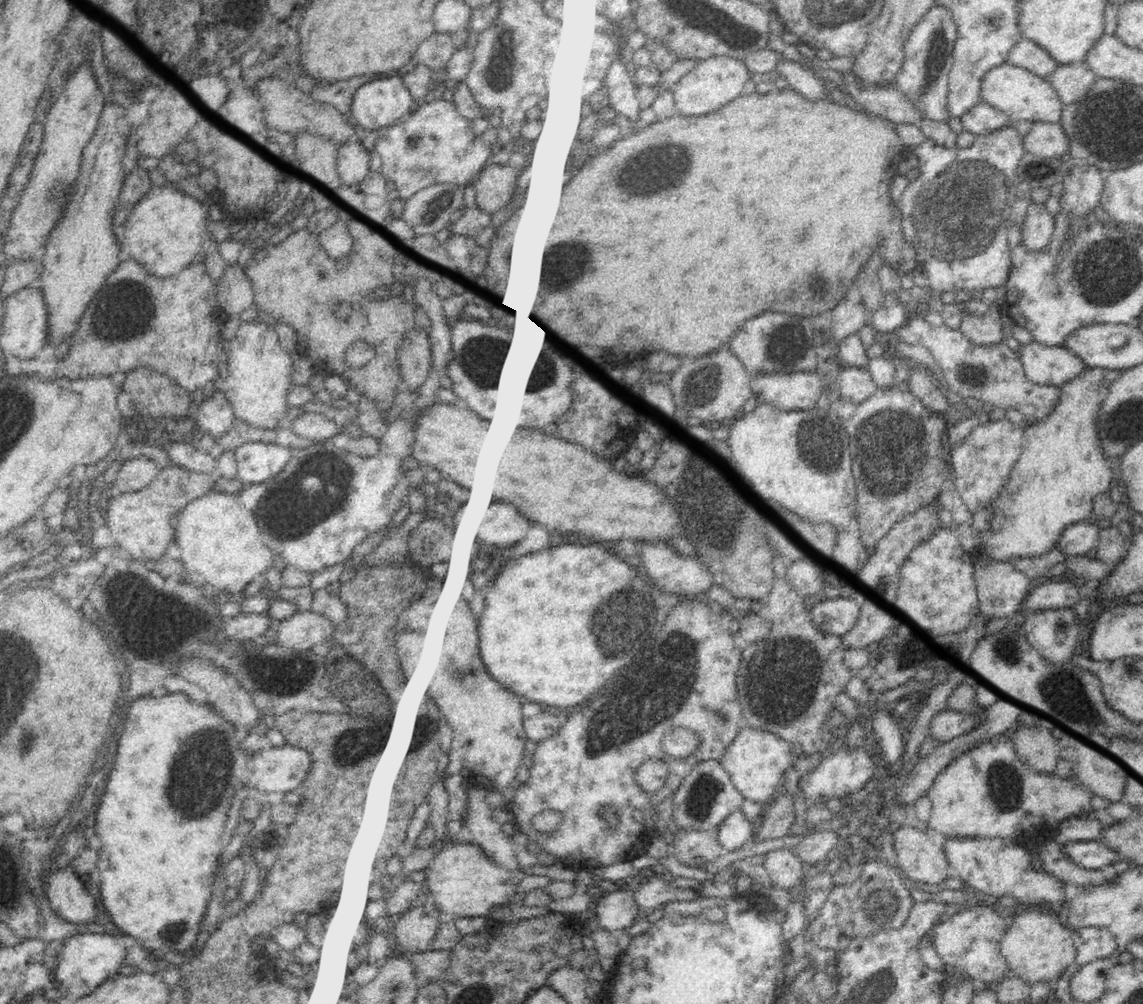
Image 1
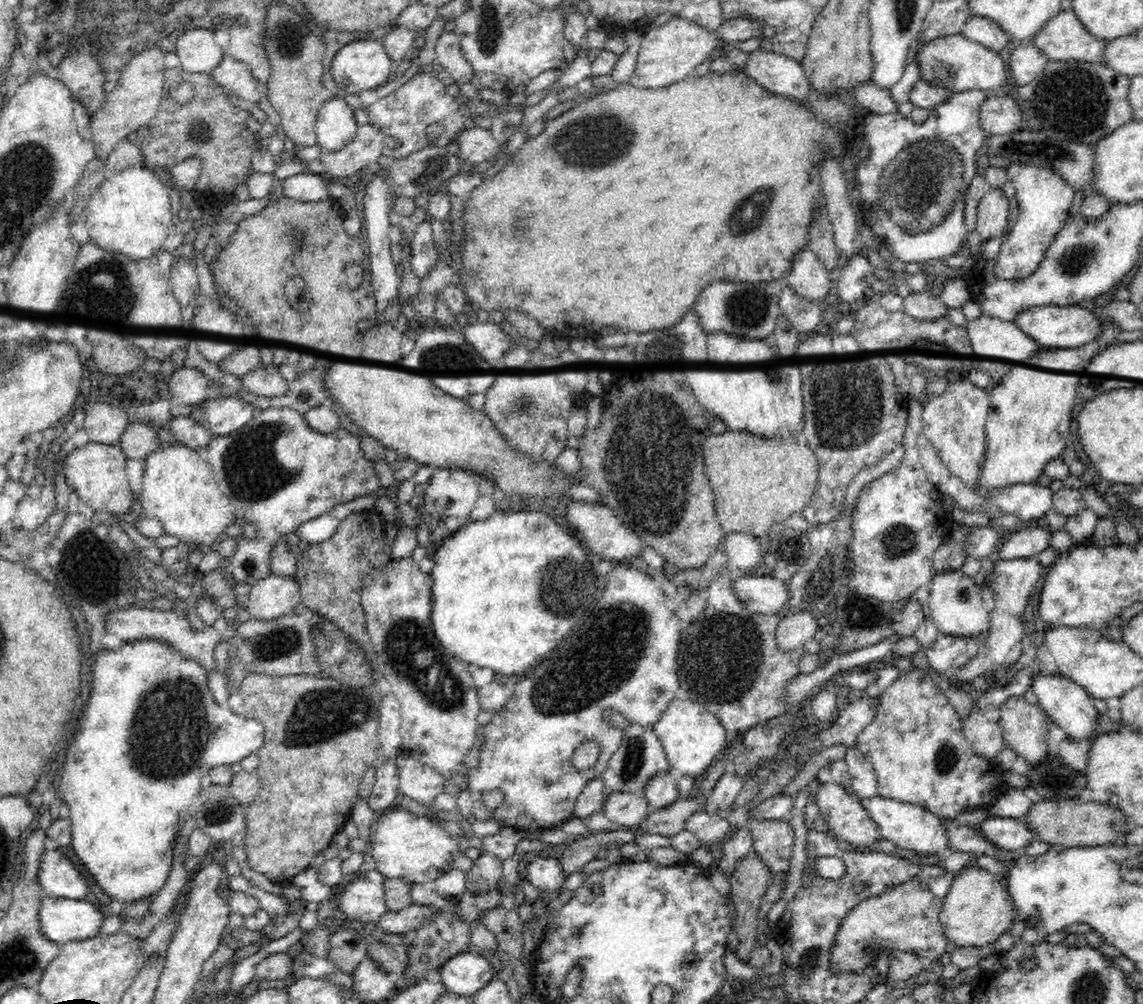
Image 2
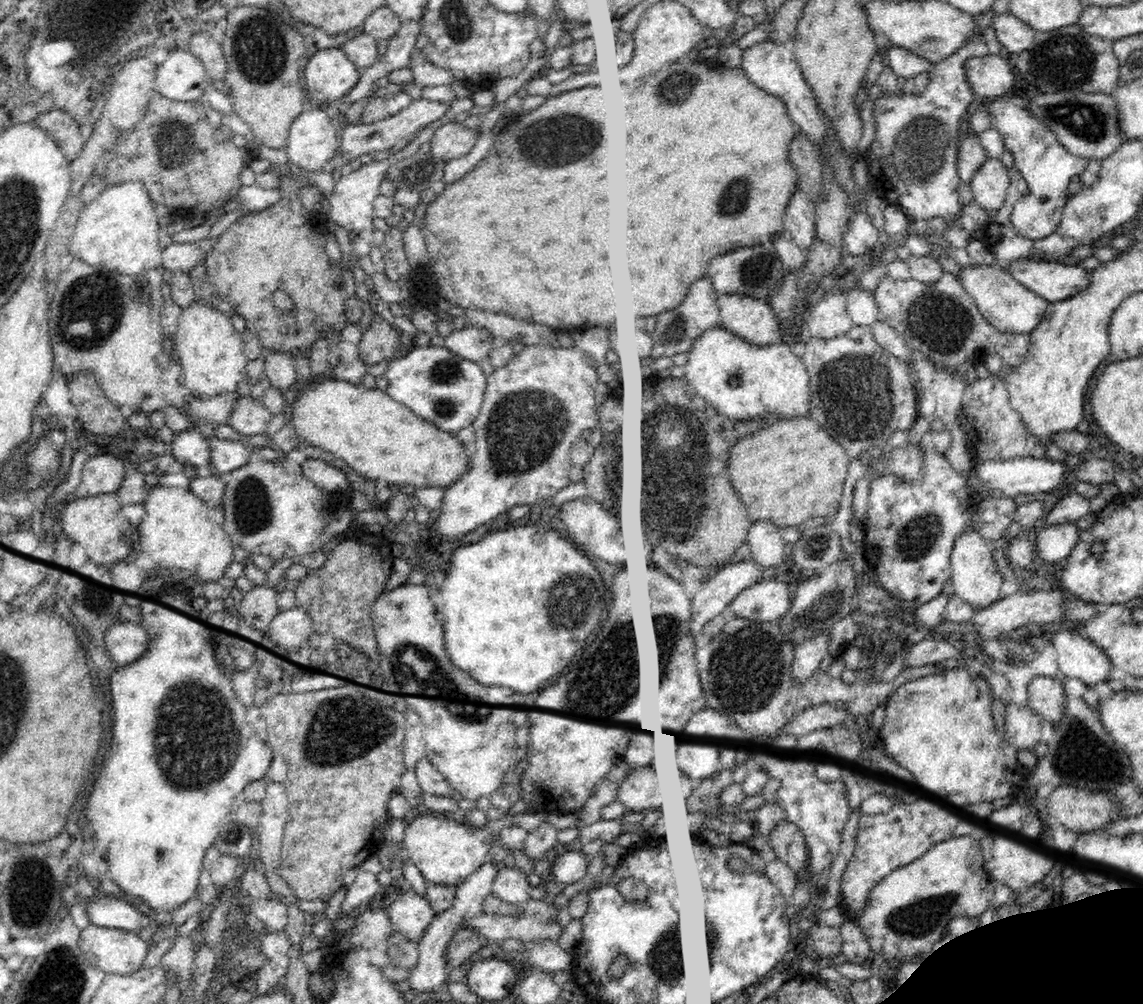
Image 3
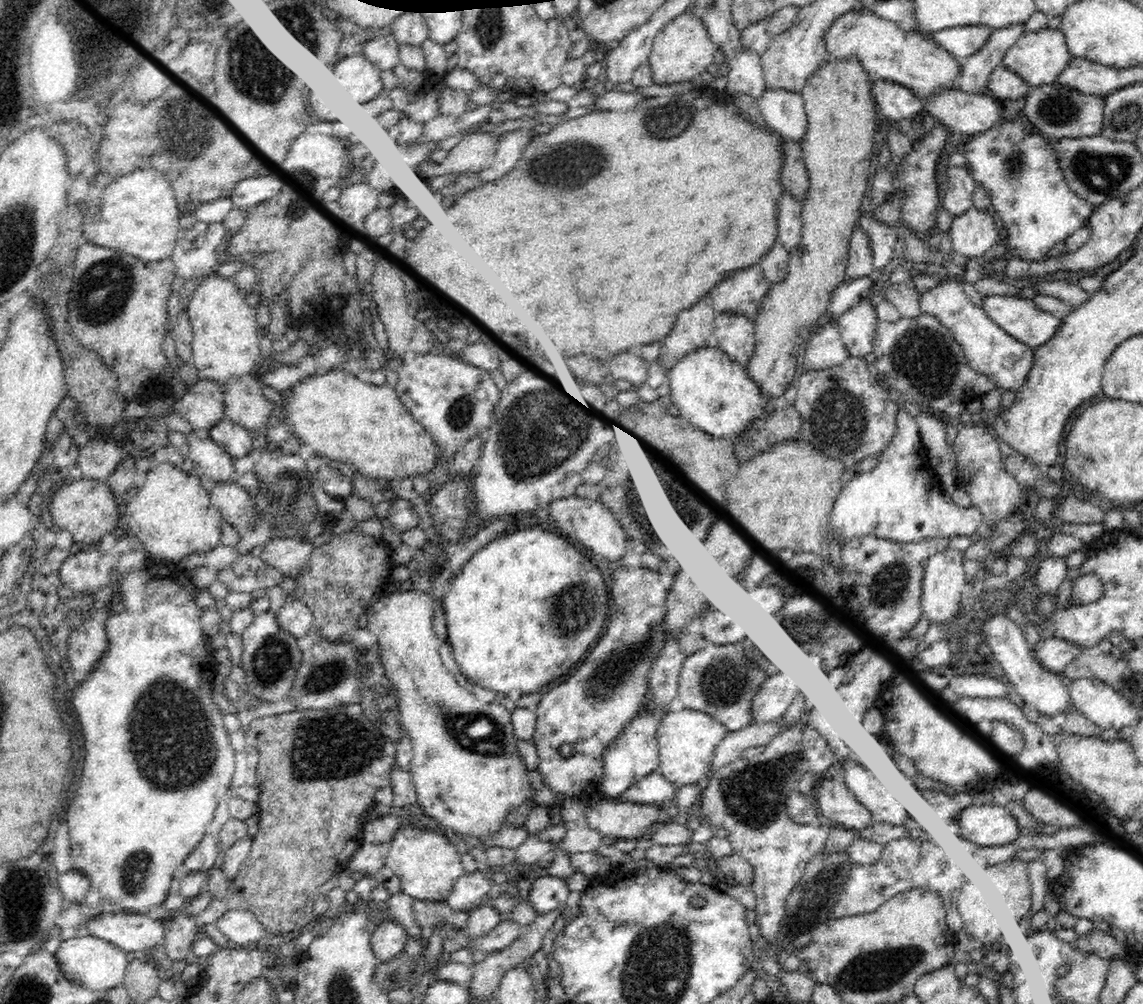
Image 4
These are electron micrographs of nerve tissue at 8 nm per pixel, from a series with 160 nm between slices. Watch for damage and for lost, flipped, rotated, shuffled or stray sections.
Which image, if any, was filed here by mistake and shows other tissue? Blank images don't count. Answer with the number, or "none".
none

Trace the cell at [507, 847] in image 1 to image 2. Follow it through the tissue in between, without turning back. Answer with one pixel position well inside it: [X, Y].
[419, 782]

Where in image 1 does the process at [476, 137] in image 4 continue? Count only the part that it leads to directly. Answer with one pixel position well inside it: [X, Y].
[496, 186]

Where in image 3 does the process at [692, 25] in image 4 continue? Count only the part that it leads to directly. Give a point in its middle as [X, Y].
[668, 30]

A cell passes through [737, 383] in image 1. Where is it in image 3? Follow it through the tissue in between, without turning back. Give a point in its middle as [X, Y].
[677, 330]

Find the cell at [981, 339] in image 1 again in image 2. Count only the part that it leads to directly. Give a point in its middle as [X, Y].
[924, 306]

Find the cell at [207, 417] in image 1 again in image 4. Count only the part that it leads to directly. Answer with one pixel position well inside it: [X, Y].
[218, 467]

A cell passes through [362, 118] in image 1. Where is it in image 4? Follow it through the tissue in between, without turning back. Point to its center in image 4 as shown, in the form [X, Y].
[355, 81]

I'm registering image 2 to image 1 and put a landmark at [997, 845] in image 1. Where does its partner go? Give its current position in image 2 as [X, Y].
[938, 824]

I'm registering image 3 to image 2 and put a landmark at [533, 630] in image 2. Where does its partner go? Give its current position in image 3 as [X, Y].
[541, 652]

